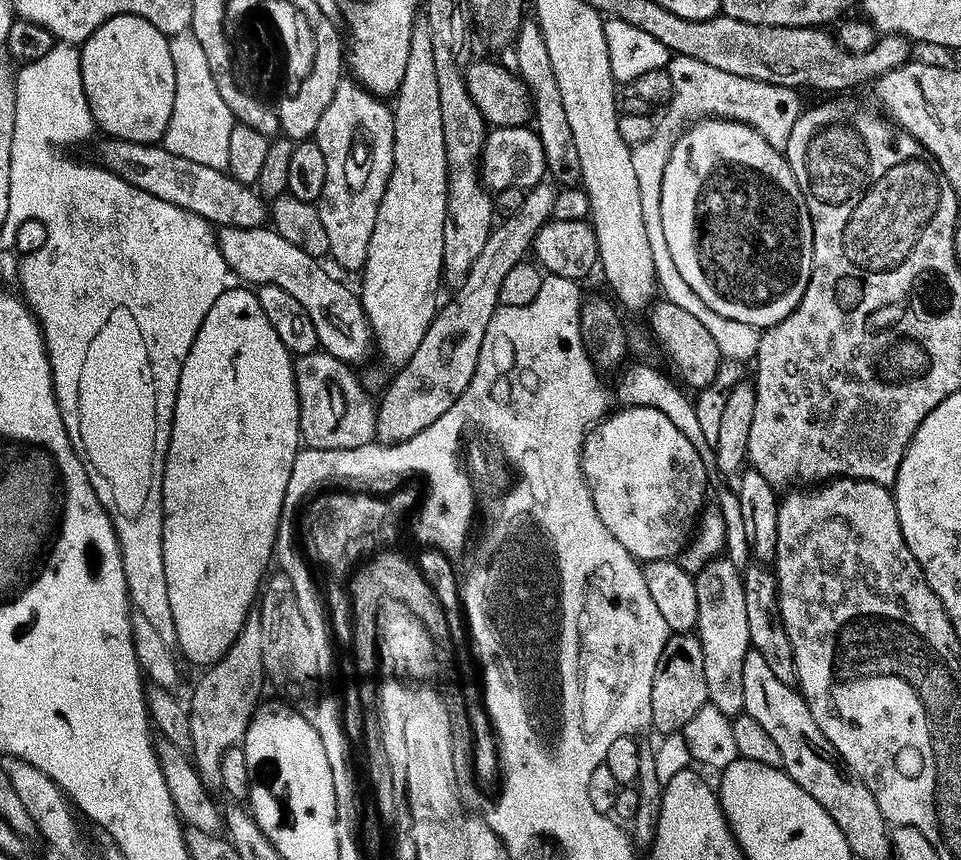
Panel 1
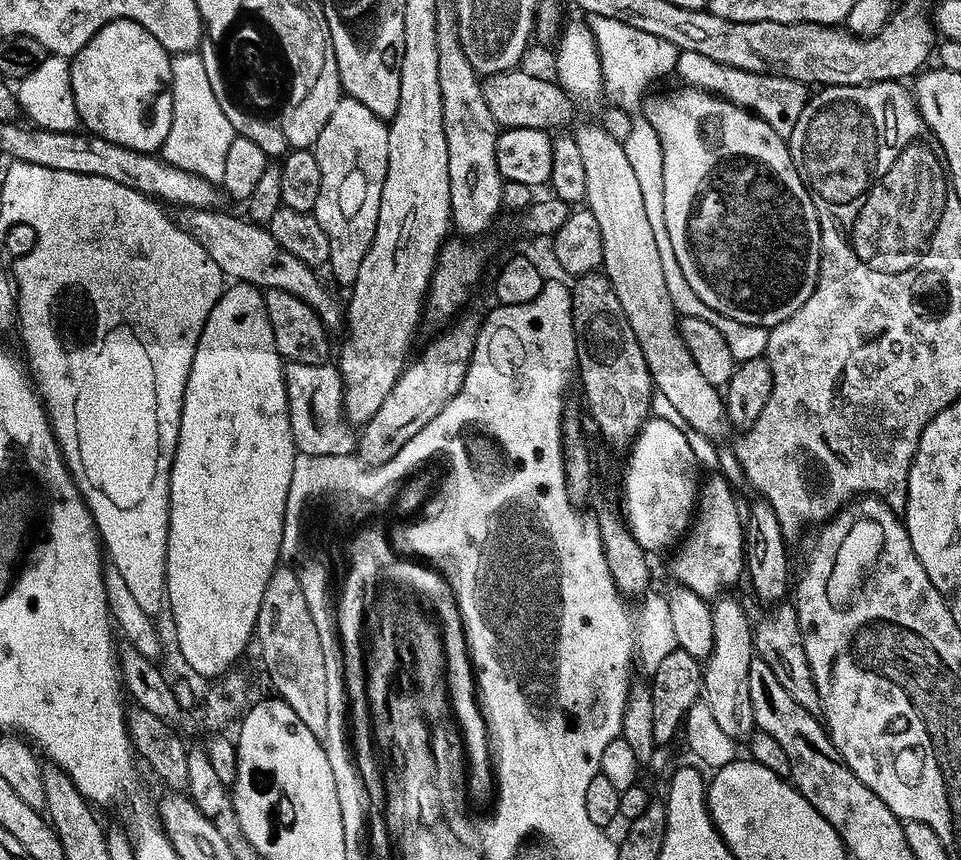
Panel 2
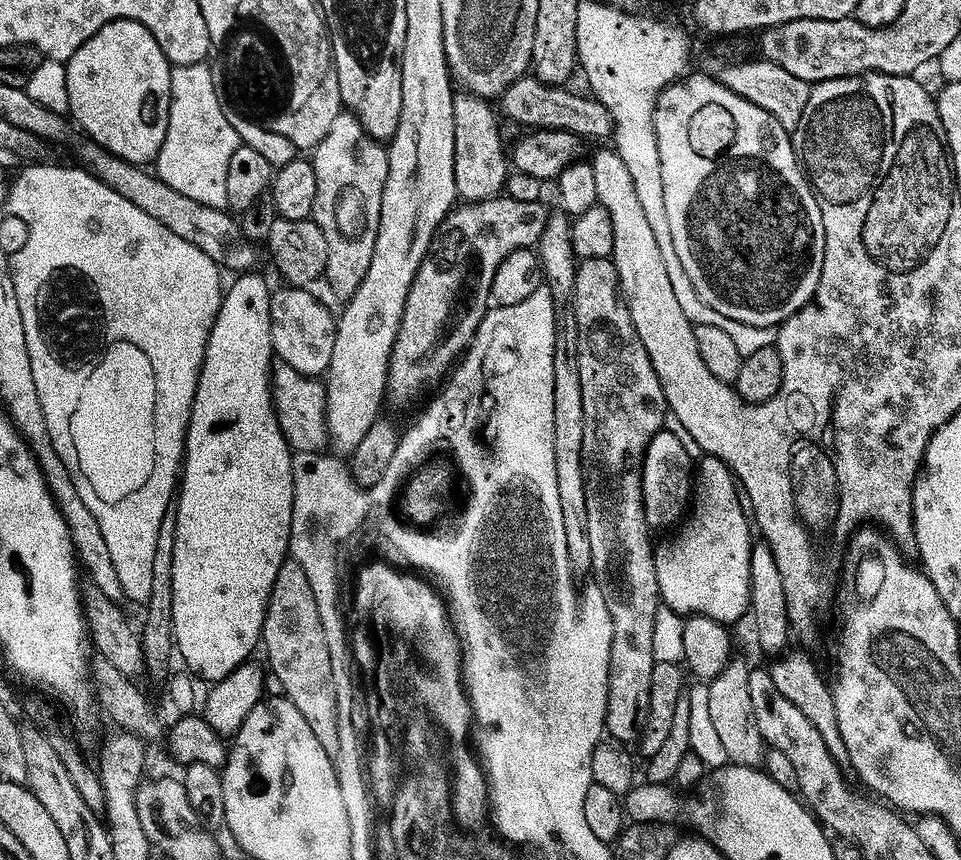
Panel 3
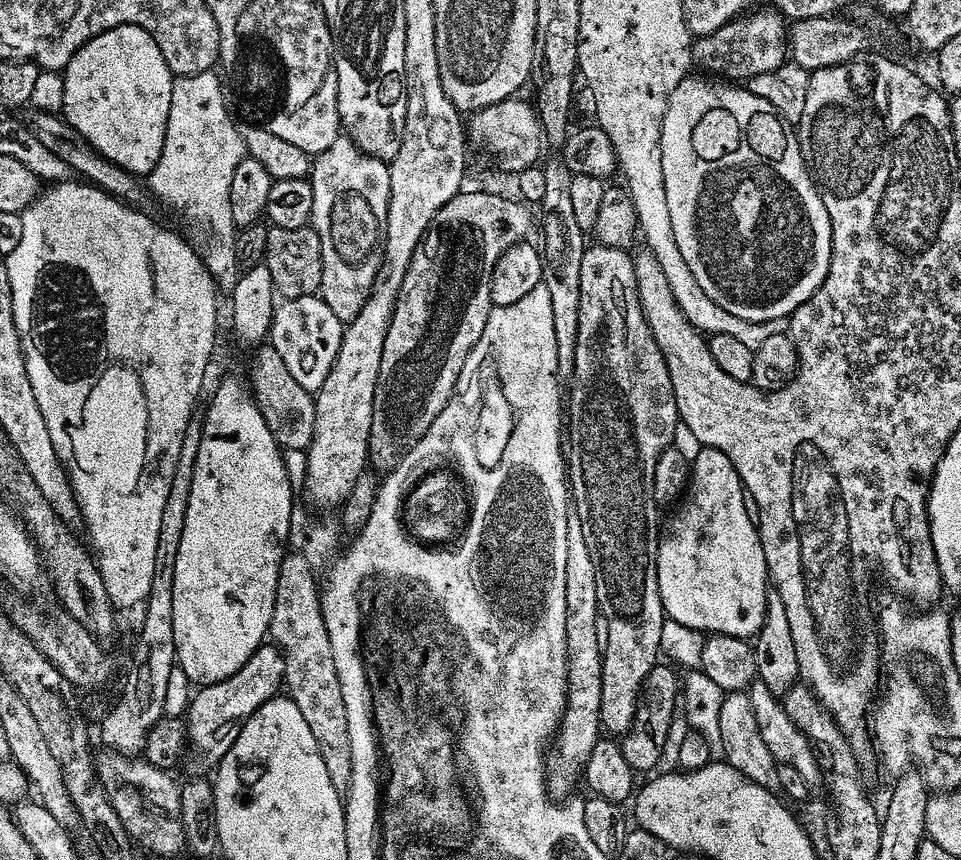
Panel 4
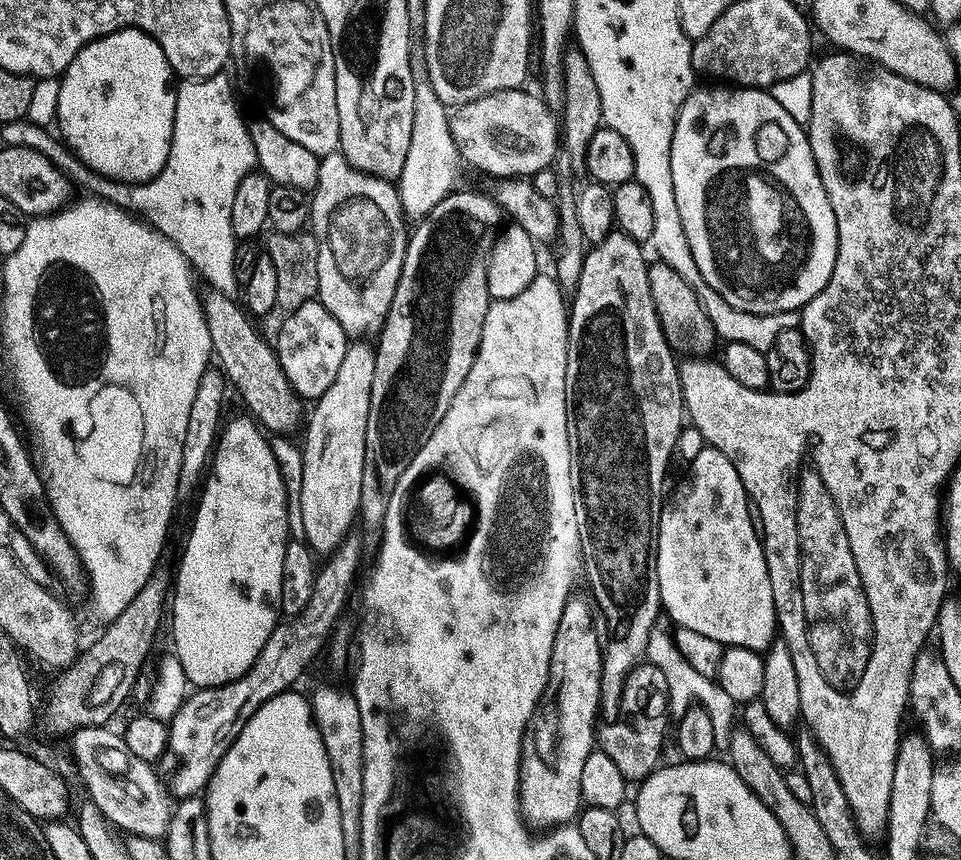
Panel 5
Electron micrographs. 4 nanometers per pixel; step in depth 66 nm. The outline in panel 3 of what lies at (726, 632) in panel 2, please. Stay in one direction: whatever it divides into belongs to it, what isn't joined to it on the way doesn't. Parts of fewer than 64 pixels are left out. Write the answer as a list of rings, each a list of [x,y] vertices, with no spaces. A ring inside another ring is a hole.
[[[739,658],[729,660],[728,665],[707,685],[708,714],[714,722],[729,761],[734,764],[745,764],[751,768],[760,768],[766,757],[764,736],[760,733],[758,718],[754,712],[754,702],[750,698],[748,673],[750,664]]]

